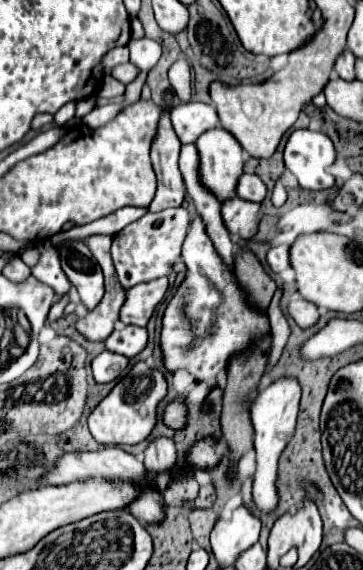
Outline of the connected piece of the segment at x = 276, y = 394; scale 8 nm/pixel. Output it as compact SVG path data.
M281 377L269 383L265 389L261 389L251 403L251 423L255 429L255 449L257 449L257 471L253 477L253 497L255 497L259 511L265 511L265 513L277 507L277 489L275 489L277 461L287 445L283 435L295 431L299 399L301 399L299 381L293 377Z

